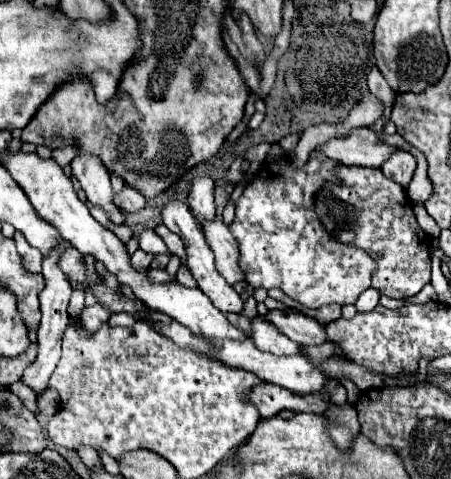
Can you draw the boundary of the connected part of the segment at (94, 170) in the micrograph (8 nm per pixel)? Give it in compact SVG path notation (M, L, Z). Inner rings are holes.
M80 154L72 160L70 166L72 166L72 174L80 182L88 202L94 206L100 206L112 224L124 224L126 216L112 200L110 174L102 166L102 162L98 162L96 158L90 158L88 154Z

